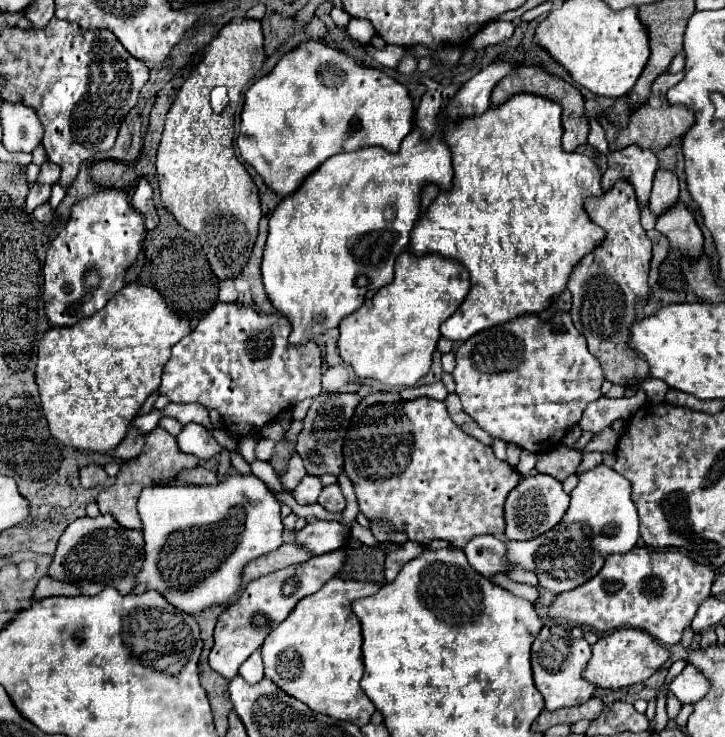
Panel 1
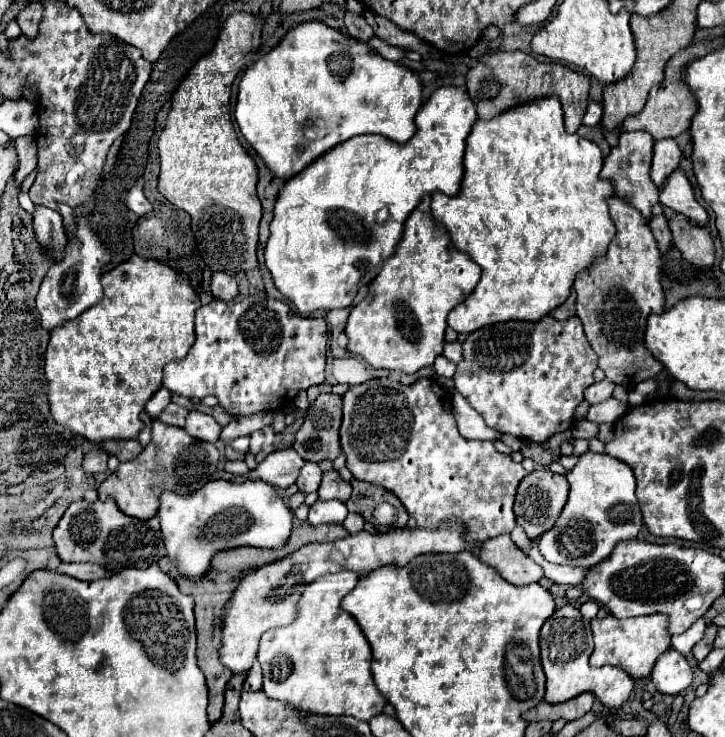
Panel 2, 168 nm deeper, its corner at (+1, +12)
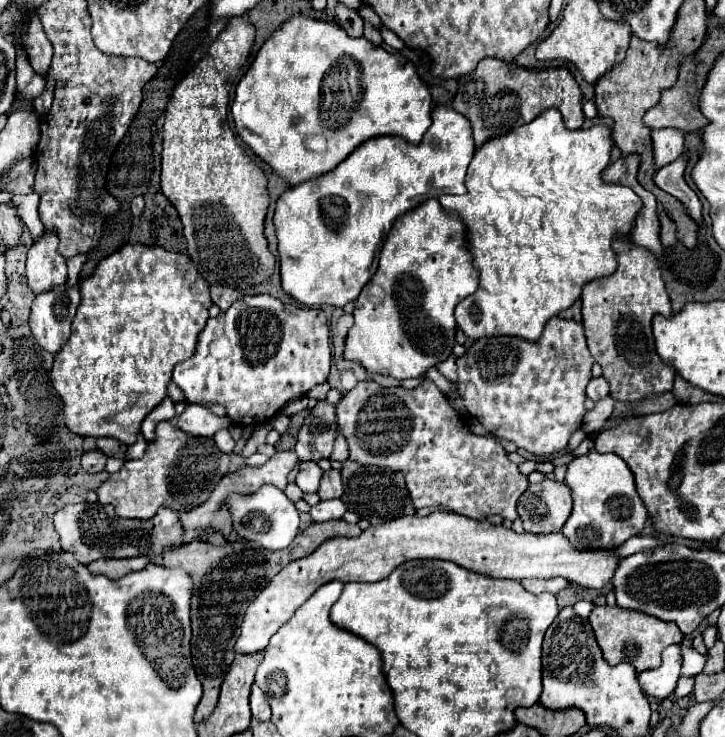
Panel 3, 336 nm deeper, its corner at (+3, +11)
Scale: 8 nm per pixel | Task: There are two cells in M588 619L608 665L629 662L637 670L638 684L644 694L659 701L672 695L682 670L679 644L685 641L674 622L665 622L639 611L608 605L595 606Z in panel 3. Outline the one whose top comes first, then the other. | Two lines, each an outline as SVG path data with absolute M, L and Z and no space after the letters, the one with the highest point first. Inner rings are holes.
M608 605L595 606L588 619L606 663L614 666L629 662L637 670L637 674L656 669L661 665L664 649L685 641L685 637L674 622L665 622L639 611L628 611L625 608Z
M673 644L662 651L661 665L638 673L638 684L644 694L661 701L675 691L681 670L680 647L679 644Z

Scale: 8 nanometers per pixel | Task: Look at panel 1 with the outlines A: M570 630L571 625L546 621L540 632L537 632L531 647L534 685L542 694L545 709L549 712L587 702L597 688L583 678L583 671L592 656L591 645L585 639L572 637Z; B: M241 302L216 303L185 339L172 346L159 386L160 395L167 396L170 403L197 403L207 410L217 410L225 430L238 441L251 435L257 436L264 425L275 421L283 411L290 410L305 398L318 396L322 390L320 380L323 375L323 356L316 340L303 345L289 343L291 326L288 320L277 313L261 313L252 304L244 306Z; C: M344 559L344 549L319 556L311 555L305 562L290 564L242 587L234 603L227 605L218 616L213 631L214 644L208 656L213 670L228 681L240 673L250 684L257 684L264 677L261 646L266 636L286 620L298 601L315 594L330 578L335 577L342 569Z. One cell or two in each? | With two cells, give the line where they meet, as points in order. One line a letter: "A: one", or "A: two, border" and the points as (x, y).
A: one
B: one
C: two, border (260, 647), (239, 666), (239, 672)

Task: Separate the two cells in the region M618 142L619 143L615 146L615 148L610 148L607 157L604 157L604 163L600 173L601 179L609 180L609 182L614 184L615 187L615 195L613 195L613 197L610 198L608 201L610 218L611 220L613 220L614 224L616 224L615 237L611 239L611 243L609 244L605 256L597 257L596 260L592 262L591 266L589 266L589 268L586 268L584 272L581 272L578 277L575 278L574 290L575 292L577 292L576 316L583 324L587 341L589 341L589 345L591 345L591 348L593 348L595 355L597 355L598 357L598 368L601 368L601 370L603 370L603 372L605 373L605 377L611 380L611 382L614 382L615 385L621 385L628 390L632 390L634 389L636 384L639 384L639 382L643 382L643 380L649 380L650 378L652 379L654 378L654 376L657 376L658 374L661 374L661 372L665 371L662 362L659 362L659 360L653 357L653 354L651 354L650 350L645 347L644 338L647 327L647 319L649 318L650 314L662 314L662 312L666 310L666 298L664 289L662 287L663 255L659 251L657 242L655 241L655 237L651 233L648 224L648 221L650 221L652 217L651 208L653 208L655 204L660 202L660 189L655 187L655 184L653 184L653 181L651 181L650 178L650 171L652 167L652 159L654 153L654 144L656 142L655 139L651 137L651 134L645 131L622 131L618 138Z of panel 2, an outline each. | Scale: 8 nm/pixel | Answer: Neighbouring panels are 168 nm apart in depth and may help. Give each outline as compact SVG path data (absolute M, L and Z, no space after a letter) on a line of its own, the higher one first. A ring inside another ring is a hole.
M622 131L615 148L611 147L600 173L601 179L607 179L614 184L615 195L618 199L627 202L630 207L639 211L645 221L652 217L651 208L659 203L660 189L655 187L650 178L655 139L645 131Z
M617 195L609 199L608 205L610 218L616 224L615 237L605 256L597 257L574 280L576 316L598 357L598 368L615 385L632 390L639 382L665 371L662 362L645 347L644 338L650 314L662 314L666 310L662 287L663 255L648 221L639 215L639 211L618 199Z

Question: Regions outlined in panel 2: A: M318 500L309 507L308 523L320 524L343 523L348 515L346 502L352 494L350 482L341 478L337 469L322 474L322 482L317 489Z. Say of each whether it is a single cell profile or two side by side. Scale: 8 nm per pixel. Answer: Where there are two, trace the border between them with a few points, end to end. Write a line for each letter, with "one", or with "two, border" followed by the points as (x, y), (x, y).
A: two, border (318, 500), (336, 498), (345, 503)

